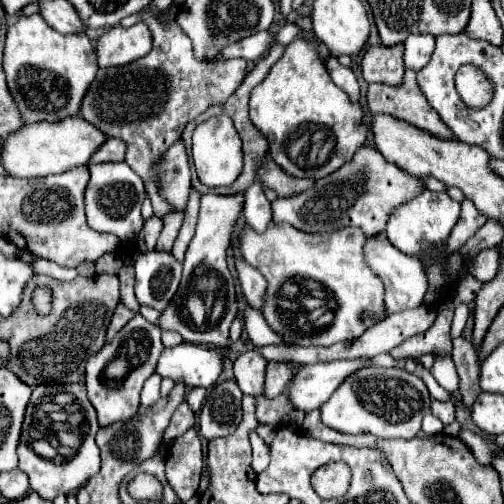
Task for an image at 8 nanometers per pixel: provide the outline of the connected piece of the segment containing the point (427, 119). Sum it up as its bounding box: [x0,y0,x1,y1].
[368,72,454,138]

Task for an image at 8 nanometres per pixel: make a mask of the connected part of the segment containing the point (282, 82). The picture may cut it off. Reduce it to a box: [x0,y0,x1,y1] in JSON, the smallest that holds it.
[250,38,370,178]

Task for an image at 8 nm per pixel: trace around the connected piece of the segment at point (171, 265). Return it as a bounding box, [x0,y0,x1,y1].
[134,250,182,310]

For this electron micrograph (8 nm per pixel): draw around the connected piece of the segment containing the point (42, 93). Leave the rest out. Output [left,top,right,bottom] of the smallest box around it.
[4,14,98,122]

